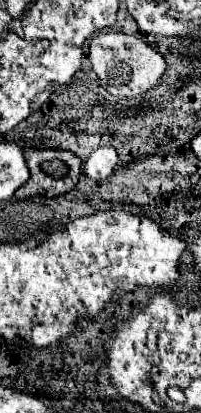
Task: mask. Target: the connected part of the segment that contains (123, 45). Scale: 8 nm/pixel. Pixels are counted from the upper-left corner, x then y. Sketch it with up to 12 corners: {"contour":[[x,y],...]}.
{"contour":[[98,33],[88,59],[102,85],[138,97],[164,57],[126,33]]}

